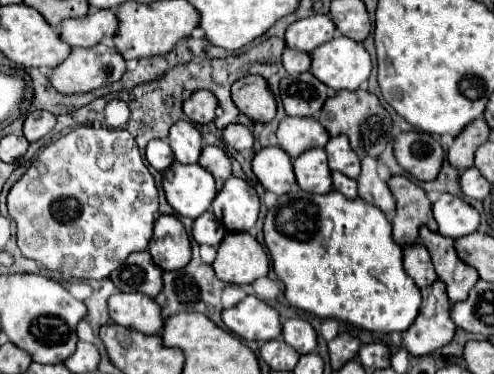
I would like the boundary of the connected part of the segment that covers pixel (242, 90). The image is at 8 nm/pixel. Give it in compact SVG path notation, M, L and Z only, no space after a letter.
M243 76L233 84L231 94L235 106L253 122L271 122L275 118L277 104L265 78Z

